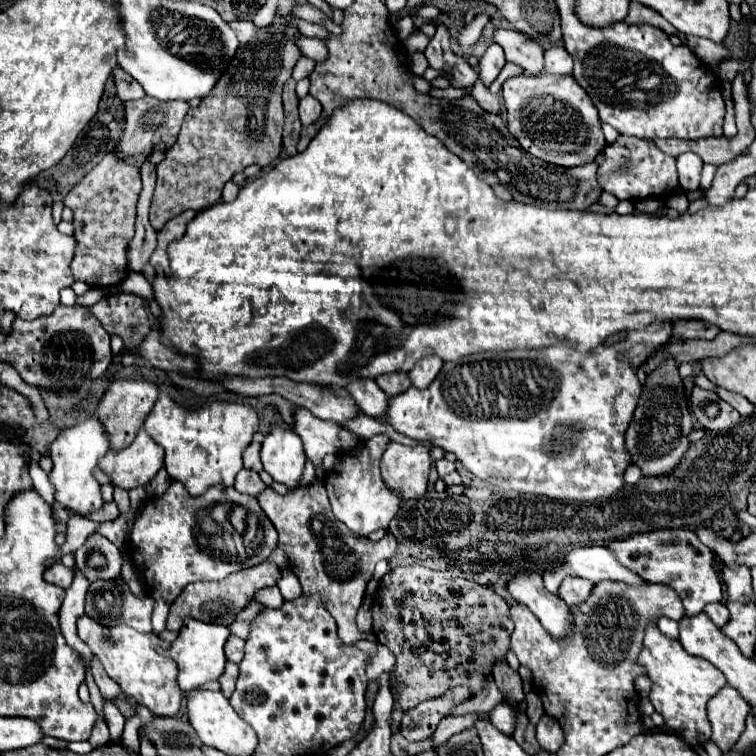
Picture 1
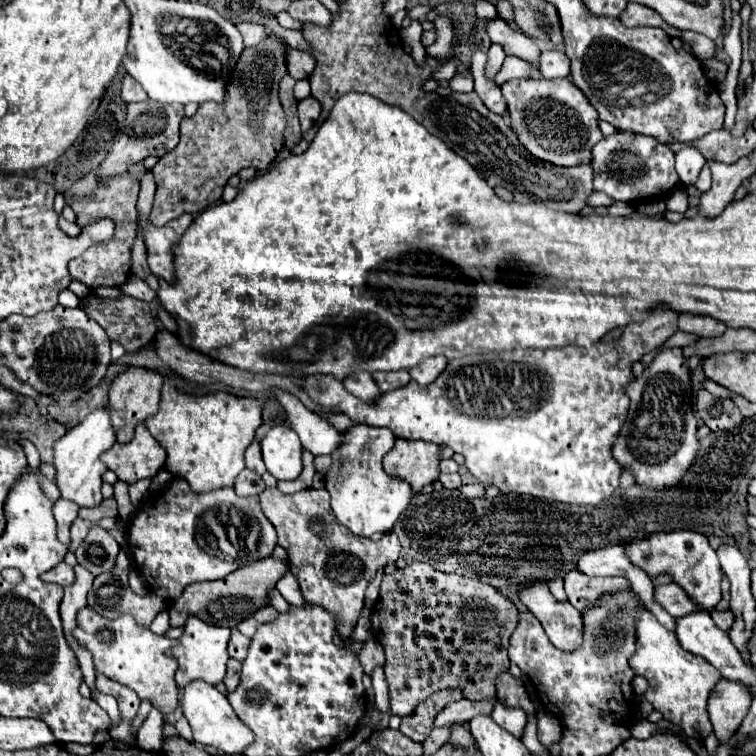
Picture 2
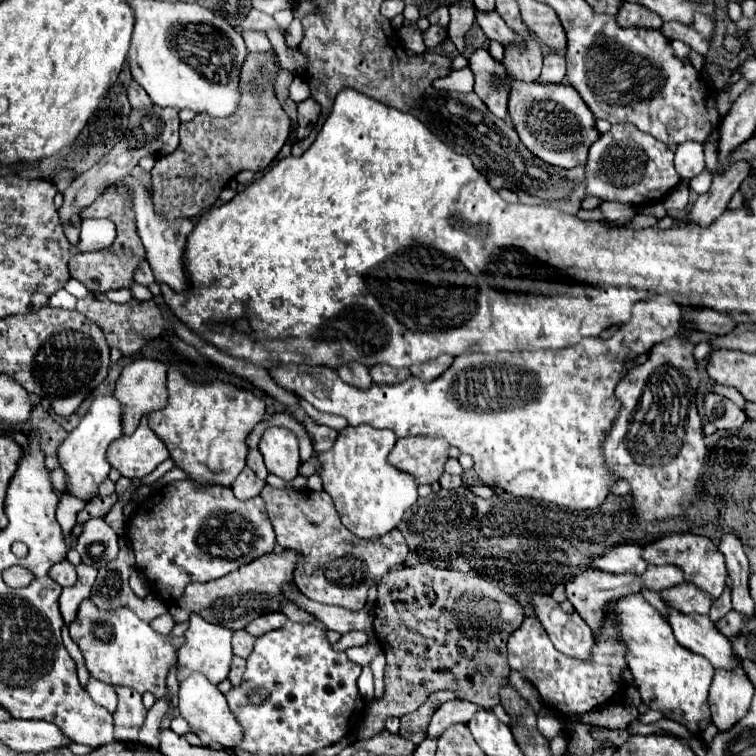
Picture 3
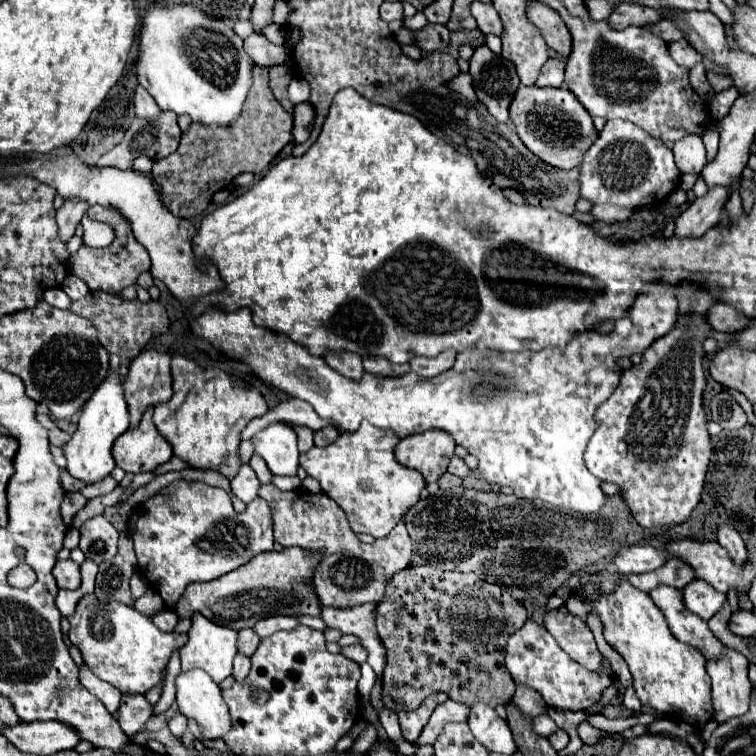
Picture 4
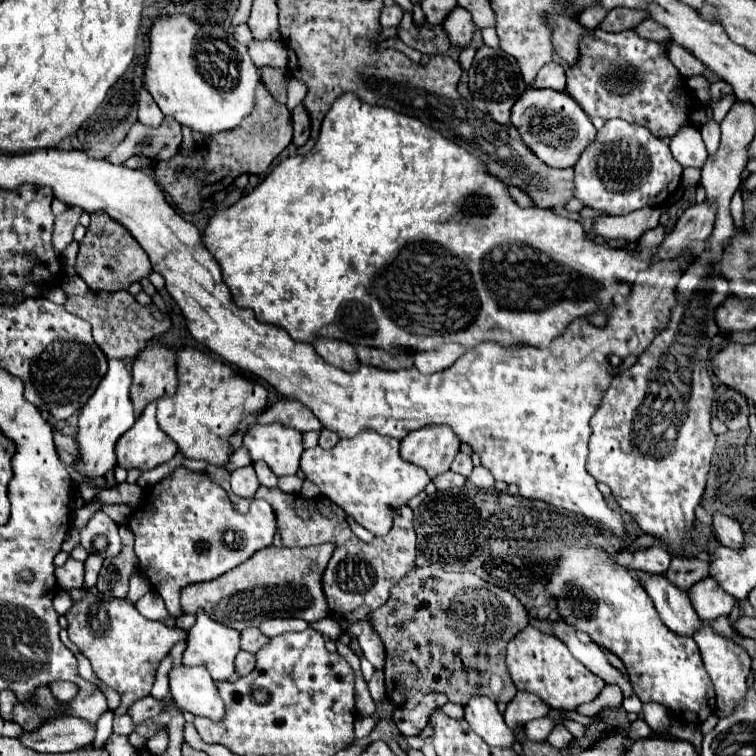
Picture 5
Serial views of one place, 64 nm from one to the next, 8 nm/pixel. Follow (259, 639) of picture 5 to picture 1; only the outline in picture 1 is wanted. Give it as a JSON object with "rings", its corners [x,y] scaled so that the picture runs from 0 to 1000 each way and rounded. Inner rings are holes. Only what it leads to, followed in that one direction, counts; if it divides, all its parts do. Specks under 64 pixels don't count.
{"rings":[[[304,841],[299,854],[296,854],[296,862],[299,862],[299,870],[310,878],[317,878],[320,868],[323,868],[323,847],[315,844],[315,841]]]}

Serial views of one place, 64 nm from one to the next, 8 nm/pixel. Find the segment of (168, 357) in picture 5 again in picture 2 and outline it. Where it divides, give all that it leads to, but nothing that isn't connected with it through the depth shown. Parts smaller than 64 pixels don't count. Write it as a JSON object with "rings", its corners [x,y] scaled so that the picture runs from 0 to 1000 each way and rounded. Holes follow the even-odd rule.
{"rings":[[[172,487],[161,495],[153,497],[153,503],[146,511],[146,521],[143,521],[143,542],[146,542],[146,553],[148,553],[148,566],[153,569],[153,585],[156,587],[167,587],[175,582],[177,577],[177,566],[183,558],[190,558],[196,550],[206,548],[206,540],[212,534],[212,513],[214,513],[214,497],[201,492],[201,489],[190,489],[190,487]]]}

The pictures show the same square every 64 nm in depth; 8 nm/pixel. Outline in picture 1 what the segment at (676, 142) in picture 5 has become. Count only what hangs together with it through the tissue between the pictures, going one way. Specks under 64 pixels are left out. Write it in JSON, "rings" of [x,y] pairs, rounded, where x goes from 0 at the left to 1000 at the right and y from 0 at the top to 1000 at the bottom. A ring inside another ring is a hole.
{"rings":[[[905,201],[905,206],[894,209],[894,217],[897,217],[899,249],[907,254],[923,251],[926,249],[926,230],[929,230],[929,212],[915,201]]]}

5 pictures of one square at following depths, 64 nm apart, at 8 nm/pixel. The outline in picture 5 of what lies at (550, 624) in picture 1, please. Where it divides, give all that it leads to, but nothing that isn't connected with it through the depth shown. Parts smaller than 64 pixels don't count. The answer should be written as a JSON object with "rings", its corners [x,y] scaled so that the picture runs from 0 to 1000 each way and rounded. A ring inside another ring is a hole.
{"rings":[[[741,817],[730,825],[730,833],[733,833],[733,841],[751,854],[751,860],[757,862],[757,868],[765,876],[770,876],[780,889],[786,889],[788,894],[794,894],[802,905],[817,905],[823,910],[825,921],[839,918],[833,902],[812,881],[807,881],[802,865],[791,857],[791,852],[778,839],[762,833],[759,828],[749,825]]]}

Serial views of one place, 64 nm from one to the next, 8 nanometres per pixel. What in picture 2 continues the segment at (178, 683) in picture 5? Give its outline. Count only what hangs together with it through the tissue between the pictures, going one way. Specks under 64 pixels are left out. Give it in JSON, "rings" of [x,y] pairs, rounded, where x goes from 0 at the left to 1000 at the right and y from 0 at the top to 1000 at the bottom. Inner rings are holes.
{"rings":[[[267,899],[254,902],[249,910],[243,910],[241,937],[243,937],[243,947],[249,950],[249,955],[254,960],[257,979],[275,989],[283,989],[296,997],[320,997],[336,981],[333,966],[323,955],[315,952],[312,942],[307,939],[304,929],[299,926],[299,918],[288,915],[283,907],[272,905]]]}

